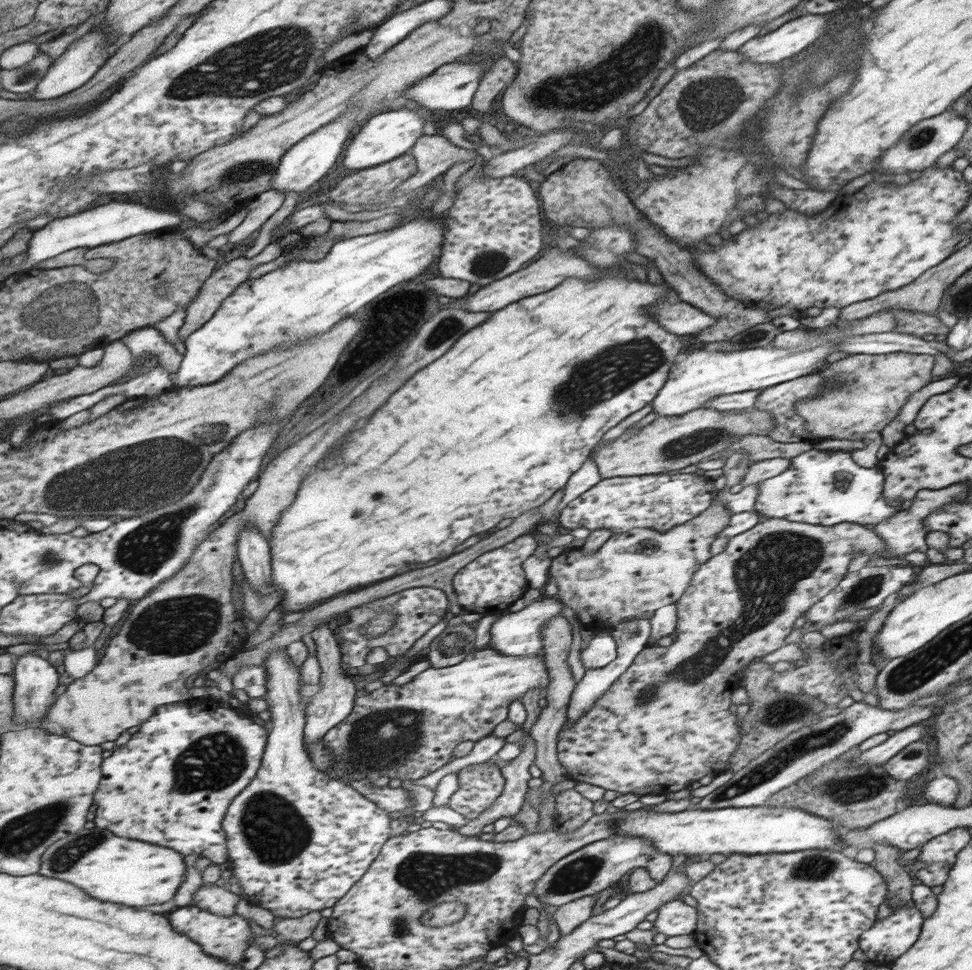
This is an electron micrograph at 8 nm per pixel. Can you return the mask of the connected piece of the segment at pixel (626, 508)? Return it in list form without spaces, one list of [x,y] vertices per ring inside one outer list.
[[[652,474],[601,479],[590,490],[561,507],[556,518],[564,529],[606,529],[620,535],[632,529],[667,532],[703,514],[718,491],[711,479],[694,474]]]

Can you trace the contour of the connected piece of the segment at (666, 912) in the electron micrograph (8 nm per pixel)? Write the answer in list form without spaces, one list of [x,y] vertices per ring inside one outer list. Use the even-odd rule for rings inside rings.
[[[683,900],[666,903],[657,911],[654,930],[668,938],[693,934],[696,931],[698,912],[696,908],[688,906]]]

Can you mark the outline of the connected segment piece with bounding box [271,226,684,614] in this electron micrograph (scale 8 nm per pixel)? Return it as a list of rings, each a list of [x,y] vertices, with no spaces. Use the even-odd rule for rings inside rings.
[[[624,226],[591,229],[590,235],[581,241],[578,248],[574,248],[574,252],[580,252],[584,260],[590,260],[604,274],[600,274],[592,282],[578,280],[578,278],[564,280],[560,288],[552,288],[552,292],[548,294],[544,292],[544,294],[528,296],[528,300],[518,301],[518,304],[512,304],[512,308],[504,308],[504,312],[494,312],[494,316],[488,318],[486,324],[480,324],[468,330],[462,338],[458,338],[458,342],[442,358],[422,368],[398,392],[394,392],[388,398],[386,406],[376,410],[374,416],[368,420],[368,424],[360,432],[348,438],[346,446],[336,452],[336,458],[322,464],[322,468],[304,482],[296,504],[292,504],[290,510],[288,508],[284,510],[280,525],[276,527],[276,531],[272,531],[274,532],[271,545],[275,566],[275,588],[284,591],[284,598],[280,602],[280,605],[285,608],[284,614],[306,612],[318,604],[346,594],[348,590],[356,591],[360,586],[366,586],[370,582],[378,582],[378,580],[402,574],[396,570],[402,568],[406,572],[408,568],[404,564],[420,564],[430,562],[434,558],[445,559],[453,554],[456,546],[460,546],[472,536],[486,534],[486,530],[494,528],[504,518],[516,518],[518,514],[524,514],[532,508],[542,506],[556,490],[564,488],[568,478],[586,463],[590,452],[602,440],[606,432],[634,412],[642,410],[650,400],[654,401],[656,396],[659,396],[658,390],[666,386],[671,367],[677,361],[676,356],[682,352],[684,344],[680,342],[678,335],[667,329],[664,330],[664,327],[646,312],[646,308],[656,302],[662,302],[668,294],[666,290],[671,286],[650,284],[646,280],[620,276],[620,268],[624,268],[622,262],[626,262],[626,254],[634,252],[634,234]]]

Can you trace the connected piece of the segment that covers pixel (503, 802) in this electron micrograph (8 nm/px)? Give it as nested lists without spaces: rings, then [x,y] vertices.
[[[522,728],[508,735],[505,742],[521,742],[523,749],[514,760],[508,763],[504,762],[502,773],[506,778],[506,786],[503,794],[499,796],[496,803],[488,811],[479,815],[479,818],[470,820],[468,824],[456,829],[461,835],[482,836],[482,829],[486,824],[492,824],[504,816],[513,818],[522,808],[525,794],[529,788],[528,780],[532,778],[528,768],[535,761],[537,746],[535,740],[532,737],[527,737]]]

